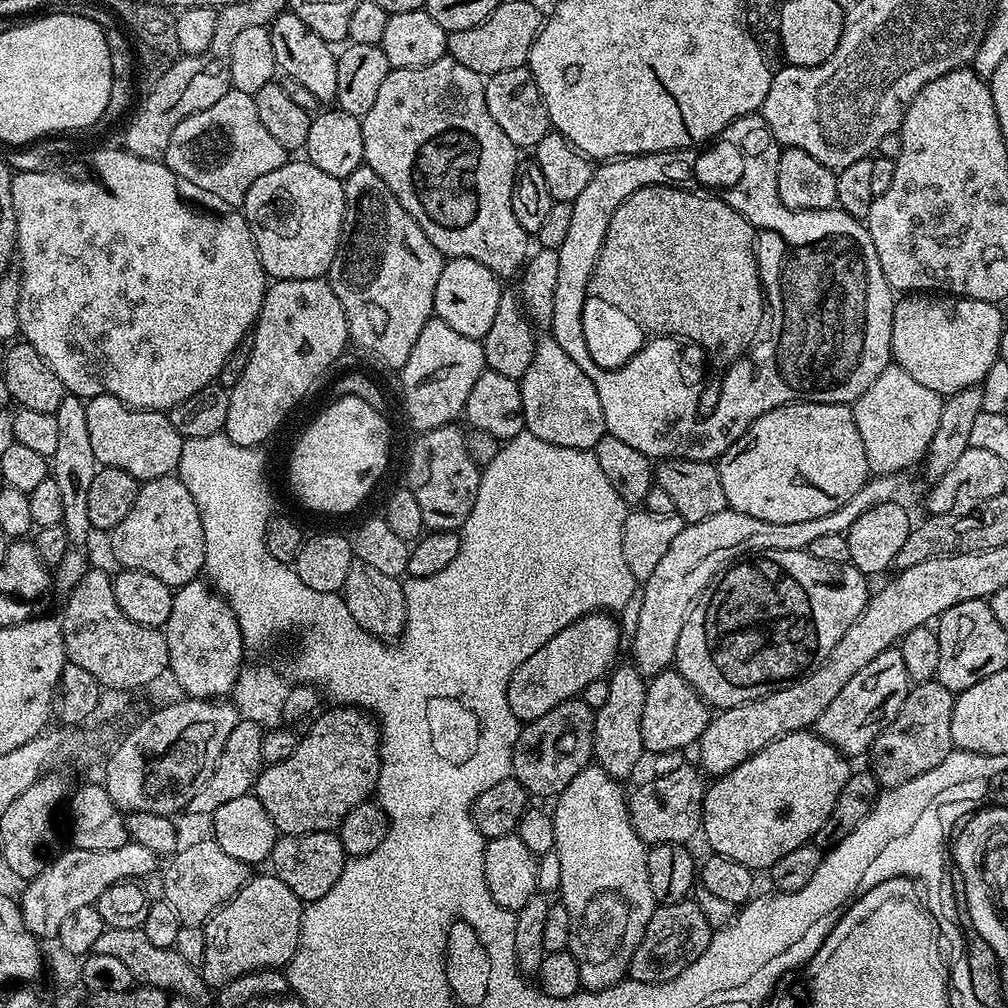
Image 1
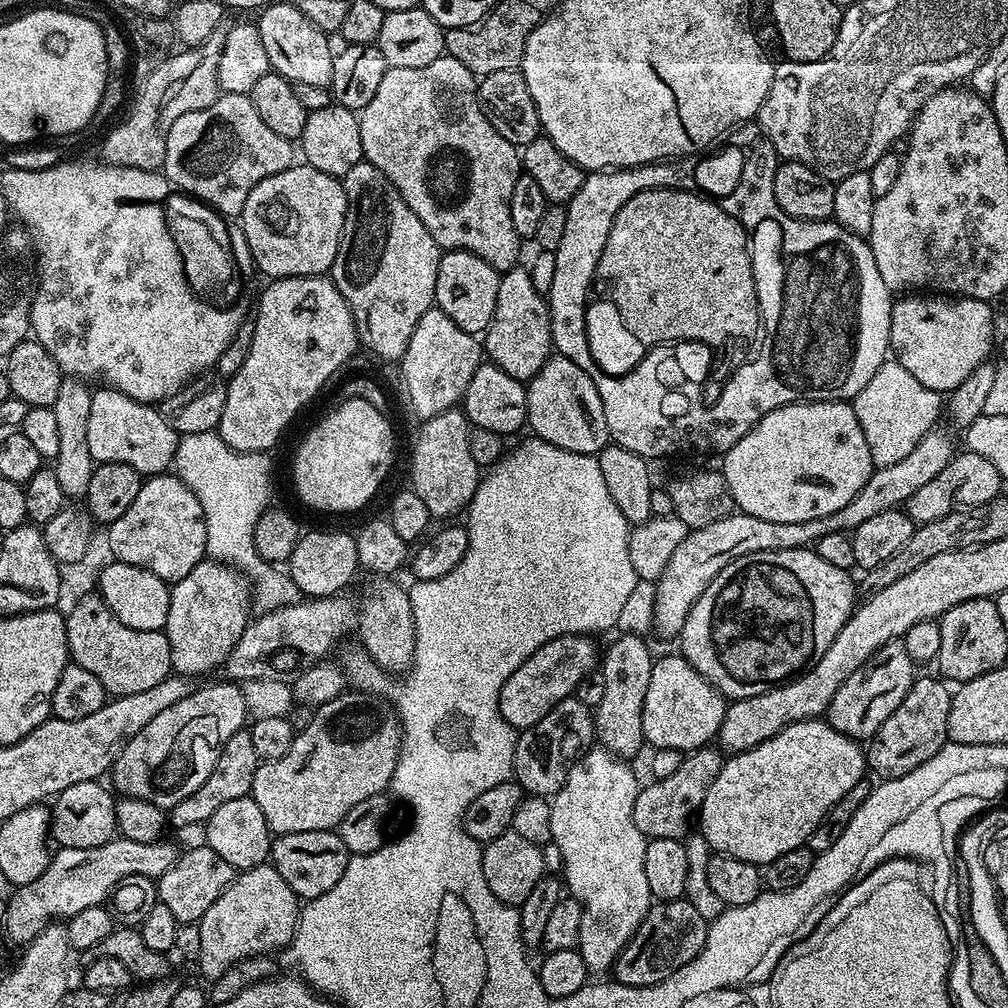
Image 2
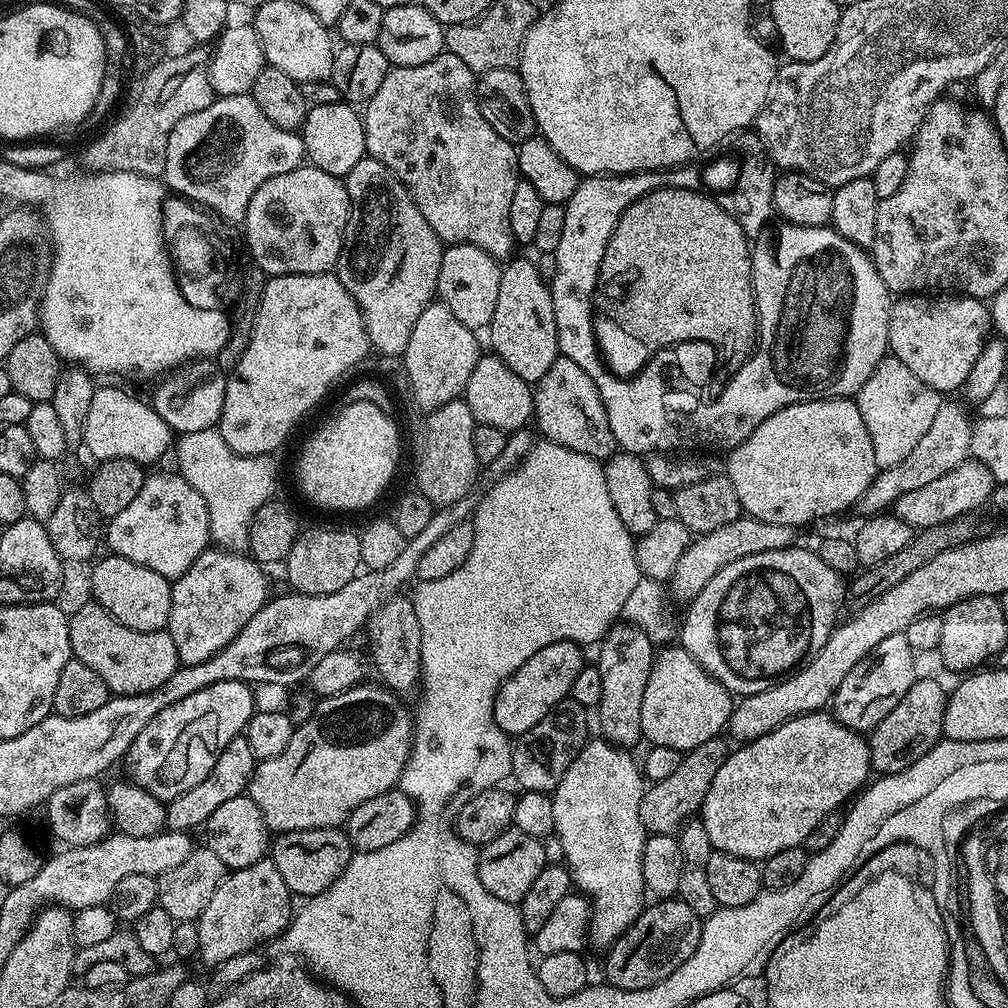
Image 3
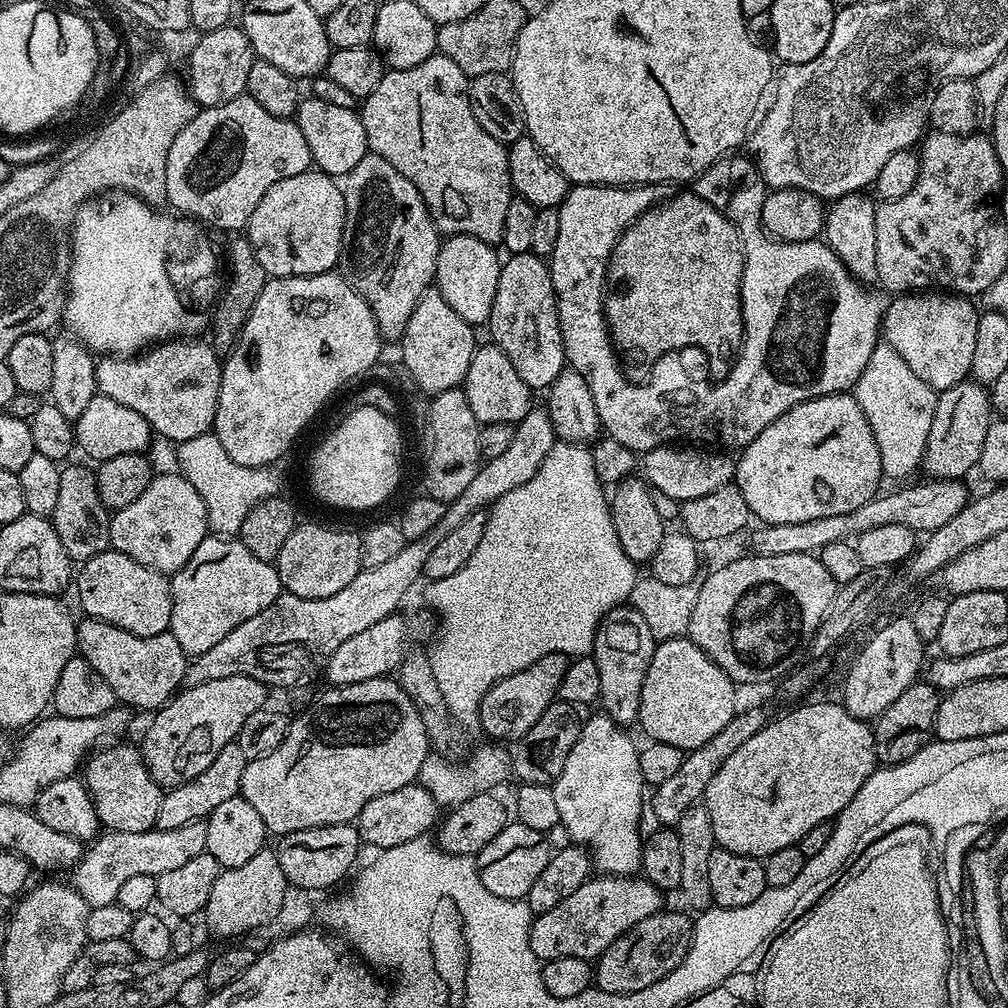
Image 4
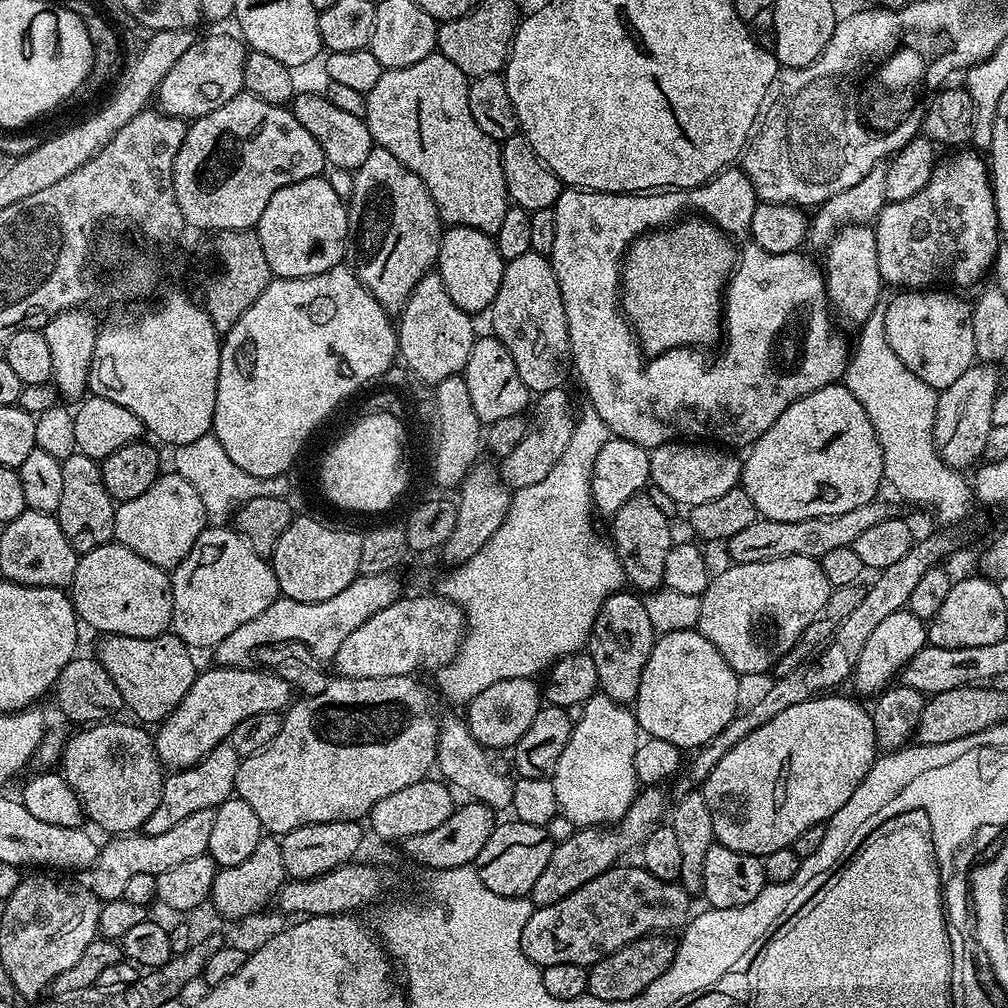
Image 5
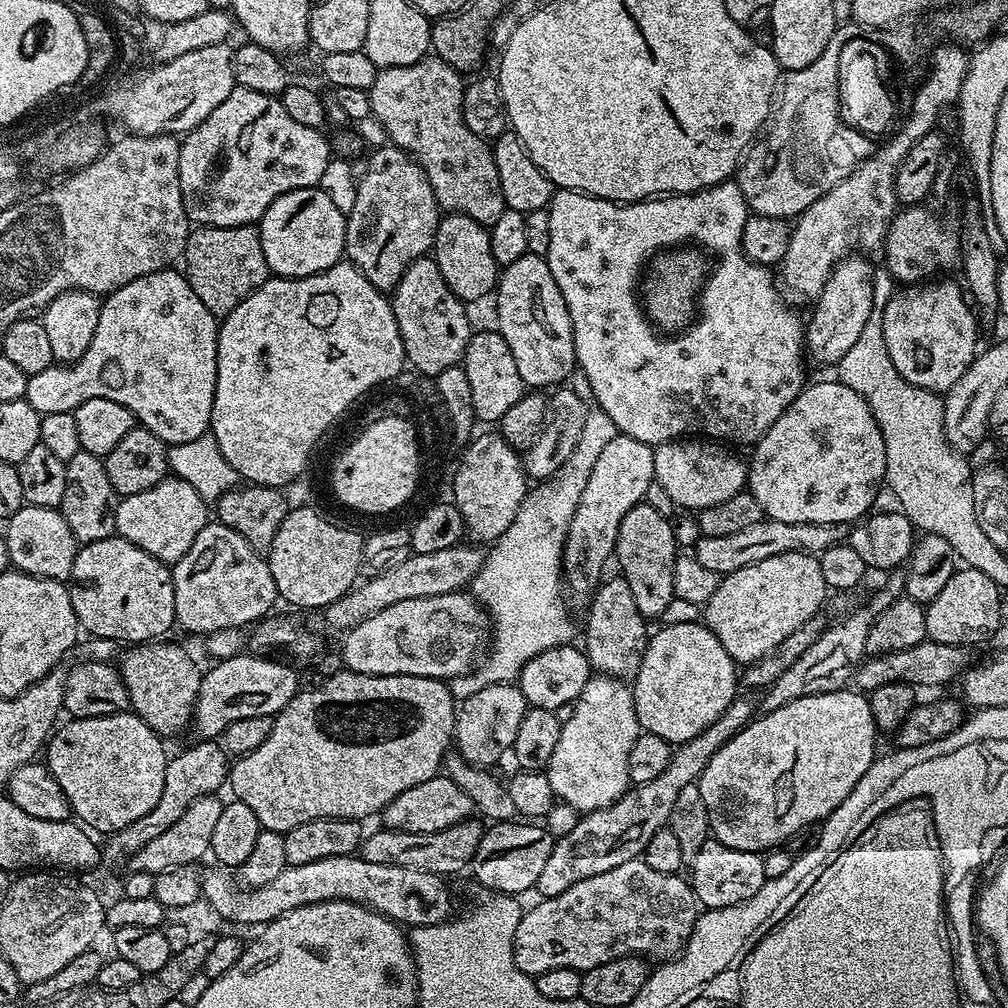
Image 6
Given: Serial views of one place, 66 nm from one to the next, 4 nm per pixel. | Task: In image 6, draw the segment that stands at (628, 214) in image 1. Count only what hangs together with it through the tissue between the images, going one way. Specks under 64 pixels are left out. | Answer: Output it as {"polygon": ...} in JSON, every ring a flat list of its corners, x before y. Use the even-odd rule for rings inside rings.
{"polygon":[[681,246,675,250,657,252,650,261,656,273,642,284,642,307,645,316,661,333,675,334,693,323,698,312,698,297,710,272,710,264,704,261,705,253,696,246]]}

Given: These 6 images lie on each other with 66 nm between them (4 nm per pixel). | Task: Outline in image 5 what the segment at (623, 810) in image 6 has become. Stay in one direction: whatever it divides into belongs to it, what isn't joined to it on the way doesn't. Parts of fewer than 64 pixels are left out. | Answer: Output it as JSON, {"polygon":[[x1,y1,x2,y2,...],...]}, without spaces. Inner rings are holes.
{"polygon":[[648,786,637,791,630,810,621,820,611,826,593,826,591,828,576,828,575,832,561,844,555,845,550,854,550,862,546,862,546,870,538,874,538,882,534,882,530,899,533,905,553,904,562,902,566,894,574,894,578,886,590,882,590,878,598,878,598,874,607,868,619,865,620,860,631,848,639,849,644,840,651,834,653,828,665,819,664,791,660,786]]}

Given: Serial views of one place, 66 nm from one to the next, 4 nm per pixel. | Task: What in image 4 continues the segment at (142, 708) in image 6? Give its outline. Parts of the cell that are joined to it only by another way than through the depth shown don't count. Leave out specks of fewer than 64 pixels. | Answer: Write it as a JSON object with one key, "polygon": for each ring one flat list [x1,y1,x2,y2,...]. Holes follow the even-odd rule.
{"polygon":[[91,618,79,621,76,646,79,655,83,656,86,662,90,662,90,666,94,666,94,670,98,670,102,678,106,678,110,690,114,690,121,705,132,710,145,708,148,714,163,708,181,691,184,672,190,663,182,646,178,646,178,638,174,638,170,630,153,636,139,636,130,634,130,630,122,630,110,622]]}

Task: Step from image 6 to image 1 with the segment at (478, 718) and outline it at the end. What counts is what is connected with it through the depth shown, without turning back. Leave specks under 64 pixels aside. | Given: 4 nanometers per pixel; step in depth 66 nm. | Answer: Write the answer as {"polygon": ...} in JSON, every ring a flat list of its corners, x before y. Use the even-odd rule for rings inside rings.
{"polygon":[[601,611,578,618,554,634,542,650,534,650,526,662,516,667,508,683,508,701,510,710,514,710,520,721,542,718,542,714,554,710,554,706,583,694,590,682,605,679,613,671,620,652,620,628,616,618]]}

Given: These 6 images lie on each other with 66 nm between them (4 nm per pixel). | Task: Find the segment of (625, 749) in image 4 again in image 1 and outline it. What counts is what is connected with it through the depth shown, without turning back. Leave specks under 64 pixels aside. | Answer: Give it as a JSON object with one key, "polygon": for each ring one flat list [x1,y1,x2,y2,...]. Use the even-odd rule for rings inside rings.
{"polygon":[[599,766,583,768,555,797,556,809,550,815,554,822,555,851,561,862,559,903,570,914,570,938,567,951,578,962,580,983,585,989,609,988,629,975,632,955,642,942,647,923,658,907,650,890,648,848,637,834,628,816,629,797,624,796,621,781]]}

